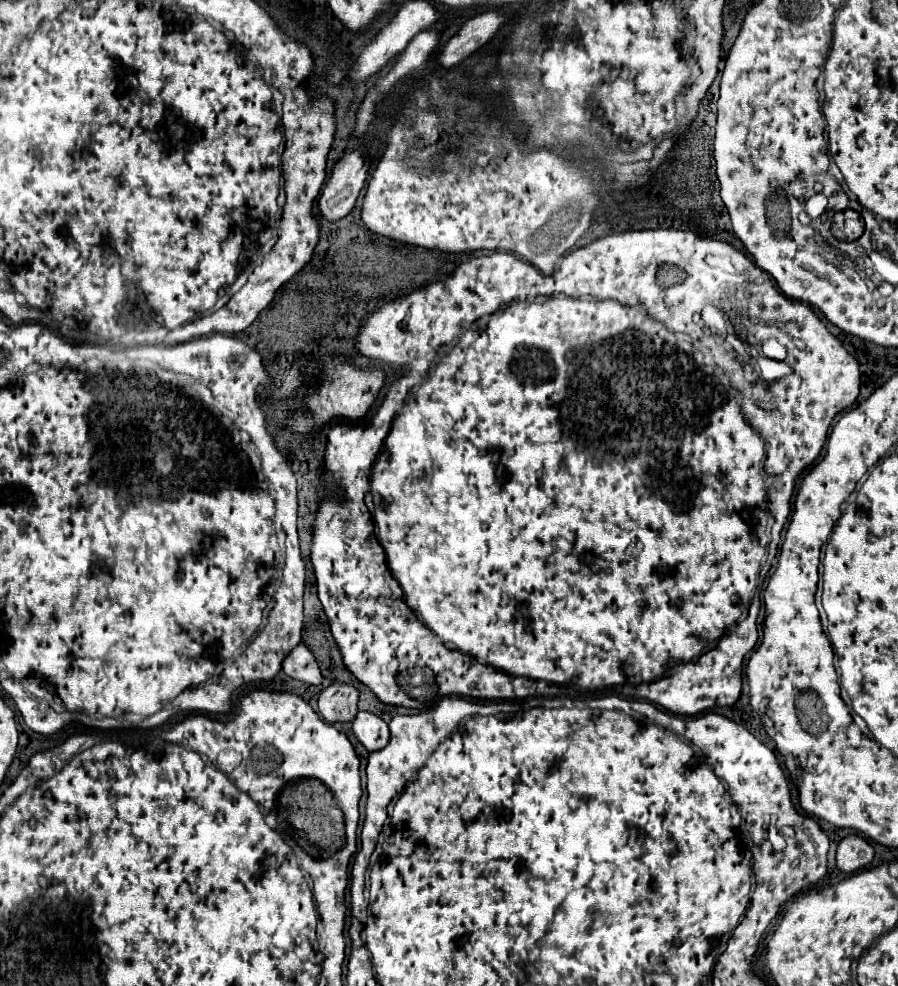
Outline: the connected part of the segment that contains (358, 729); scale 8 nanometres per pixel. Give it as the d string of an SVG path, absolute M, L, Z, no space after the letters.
M358 712L352 722L352 730L368 752L384 748L390 740L388 724L370 712Z

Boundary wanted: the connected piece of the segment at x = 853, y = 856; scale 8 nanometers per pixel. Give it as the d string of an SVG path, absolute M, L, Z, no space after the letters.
M846 836L836 850L836 866L840 872L852 874L868 866L874 858L874 848L862 836Z

